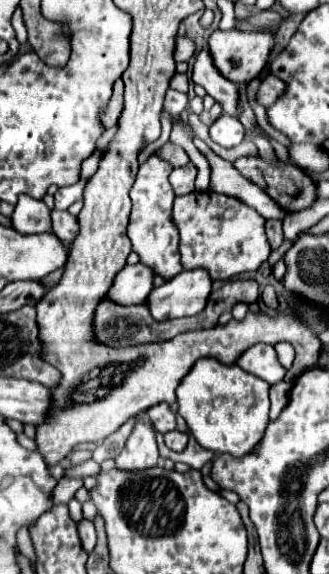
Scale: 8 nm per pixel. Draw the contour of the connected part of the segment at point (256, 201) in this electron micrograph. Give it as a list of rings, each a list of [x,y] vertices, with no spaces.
[[[194,137],[193,142],[208,159],[210,165],[210,189],[212,191],[218,191],[218,193],[224,195],[234,195],[236,199],[240,199],[246,205],[254,207],[264,219],[284,219],[286,211],[272,197],[268,197],[258,185],[244,179],[238,173],[238,169],[234,167],[234,163],[224,161],[218,155],[214,155],[199,138]]]

